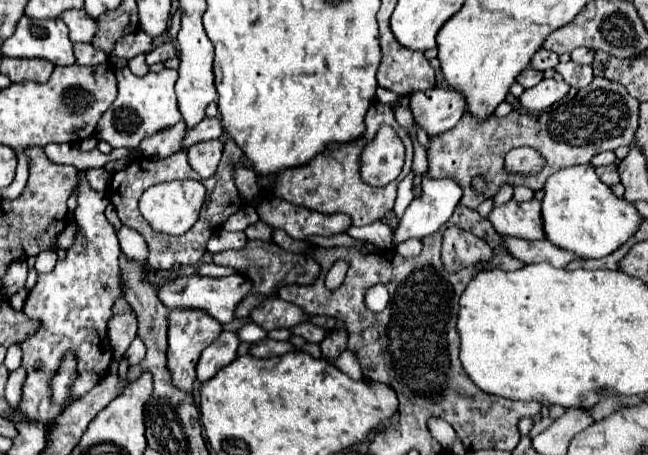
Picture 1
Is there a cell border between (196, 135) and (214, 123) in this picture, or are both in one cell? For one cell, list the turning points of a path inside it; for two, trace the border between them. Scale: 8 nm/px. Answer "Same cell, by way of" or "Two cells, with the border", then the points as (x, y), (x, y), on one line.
Same cell, by way of (212, 131)

